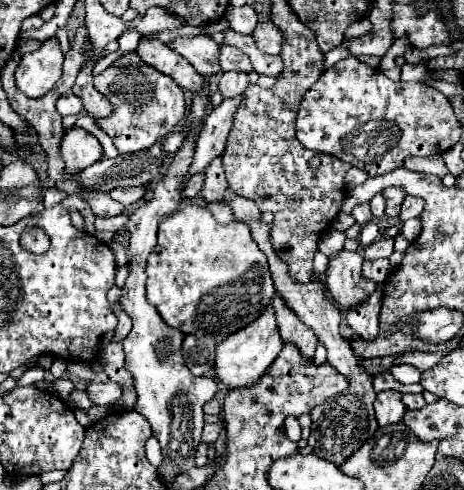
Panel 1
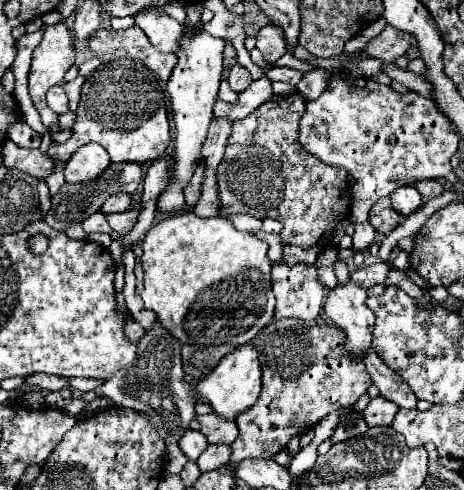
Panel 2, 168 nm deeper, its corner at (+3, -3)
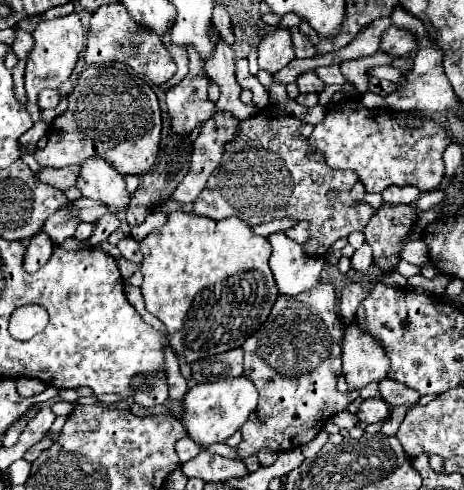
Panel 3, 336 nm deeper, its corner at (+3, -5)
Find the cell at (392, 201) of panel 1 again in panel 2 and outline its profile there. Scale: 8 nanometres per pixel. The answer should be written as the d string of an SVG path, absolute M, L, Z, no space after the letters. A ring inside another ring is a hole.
M386 197L386 199L374 203L374 207L370 209L370 219L368 221L372 223L372 227L378 233L388 235L388 233L392 233L400 225L400 219L402 217L390 207L390 199Z

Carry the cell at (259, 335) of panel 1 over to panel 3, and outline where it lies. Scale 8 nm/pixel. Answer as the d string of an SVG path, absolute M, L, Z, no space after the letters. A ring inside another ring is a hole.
M238 375L224 383L222 379L218 379L212 385L194 385L186 393L184 403L182 403L184 427L188 435L202 447L208 447L210 443L224 443L230 435L234 435L248 421L256 405L258 405L258 391L246 375Z

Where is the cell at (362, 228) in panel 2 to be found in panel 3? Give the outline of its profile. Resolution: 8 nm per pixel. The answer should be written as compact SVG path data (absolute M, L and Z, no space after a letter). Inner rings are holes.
M362 243L360 249L354 251L352 255L352 267L358 271L368 271L368 267L372 265L372 247L368 243Z

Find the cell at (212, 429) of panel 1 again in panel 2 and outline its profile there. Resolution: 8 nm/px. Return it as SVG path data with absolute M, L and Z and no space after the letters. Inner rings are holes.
M186 431L180 441L178 441L182 453L190 459L190 461L196 461L198 455L208 447L208 441L206 437L200 433L200 431Z

